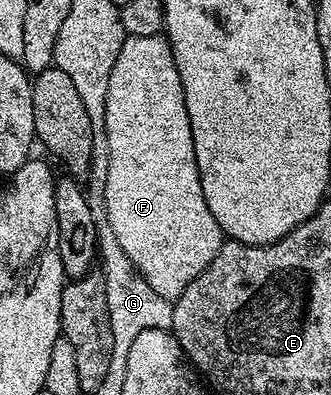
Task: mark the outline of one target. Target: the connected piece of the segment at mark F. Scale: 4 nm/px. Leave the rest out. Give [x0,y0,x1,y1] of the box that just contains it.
[105,36,223,303]

